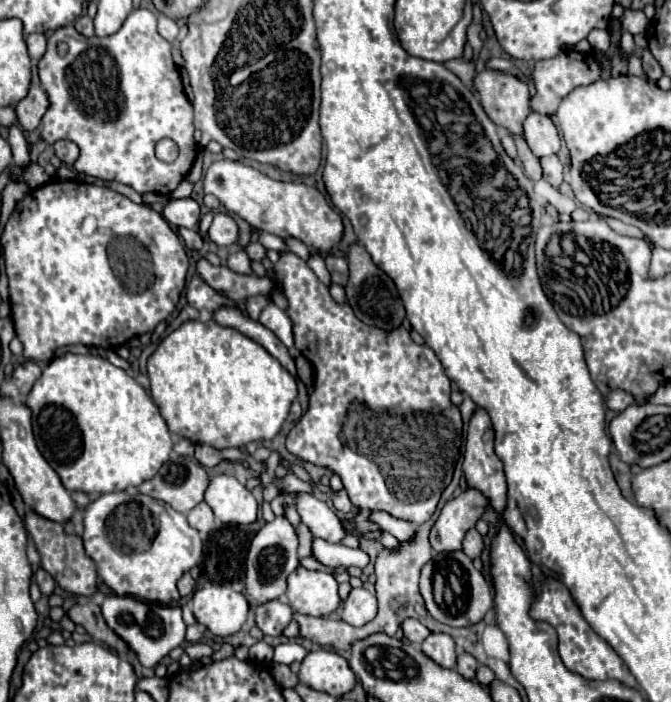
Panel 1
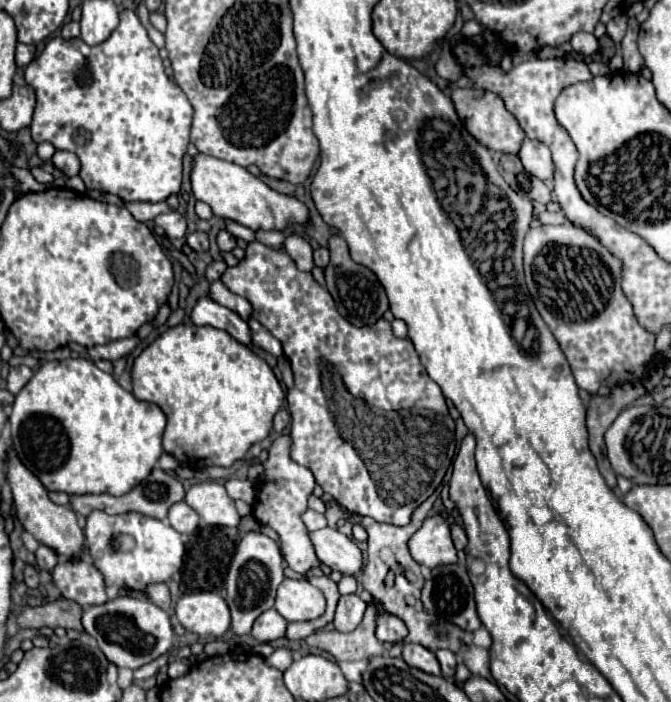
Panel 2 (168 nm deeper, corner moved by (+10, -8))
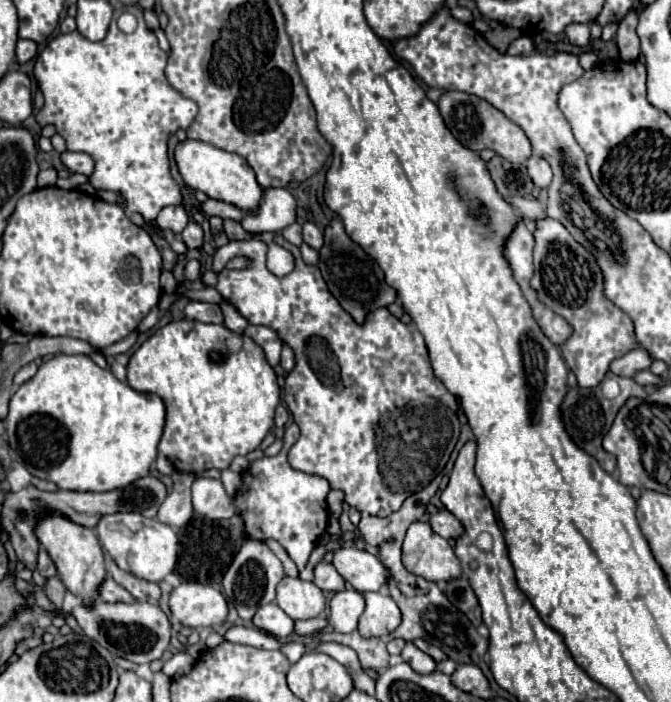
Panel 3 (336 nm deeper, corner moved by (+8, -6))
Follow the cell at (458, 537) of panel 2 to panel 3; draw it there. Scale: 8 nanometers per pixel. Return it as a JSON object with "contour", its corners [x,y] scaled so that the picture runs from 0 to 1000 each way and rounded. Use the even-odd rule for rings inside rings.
{"contour":[[[656,725],[656,731],[644,734],[641,748],[662,768],[683,768],[683,762],[689,762],[689,745],[668,725]]]}

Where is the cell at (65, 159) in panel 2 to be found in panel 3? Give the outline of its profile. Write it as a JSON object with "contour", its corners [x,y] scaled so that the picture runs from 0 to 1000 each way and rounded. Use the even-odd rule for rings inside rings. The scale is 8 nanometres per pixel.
{"contour":[[[95,215],[89,221],[92,232],[107,244],[107,246],[122,246],[122,249],[134,249],[140,244],[140,229],[134,221],[128,218],[110,218],[110,215]]]}

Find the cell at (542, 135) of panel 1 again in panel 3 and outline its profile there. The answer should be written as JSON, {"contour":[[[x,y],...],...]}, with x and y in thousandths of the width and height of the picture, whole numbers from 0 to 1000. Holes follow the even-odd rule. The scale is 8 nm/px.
{"contour":[[[793,221],[787,229],[784,229],[784,238],[787,238],[787,246],[796,258],[796,264],[802,269],[808,266],[817,266],[820,258],[823,258],[823,244],[820,244],[820,235],[814,232],[814,226],[802,224],[802,221]]]}

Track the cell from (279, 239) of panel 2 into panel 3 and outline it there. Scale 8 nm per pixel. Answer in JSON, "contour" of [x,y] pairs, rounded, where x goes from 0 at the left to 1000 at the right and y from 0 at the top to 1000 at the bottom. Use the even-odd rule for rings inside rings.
{"contour":[[[393,269],[393,283],[382,303],[361,312],[373,332],[414,332],[441,312],[441,286],[426,269]]]}

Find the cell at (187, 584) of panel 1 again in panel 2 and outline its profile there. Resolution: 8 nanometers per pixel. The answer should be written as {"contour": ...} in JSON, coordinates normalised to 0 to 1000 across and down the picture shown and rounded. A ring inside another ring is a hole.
{"contour":[[[247,830],[221,833],[215,845],[218,845],[221,856],[227,856],[230,862],[235,862],[238,868],[250,868],[250,865],[253,865],[253,842],[250,842]]]}

